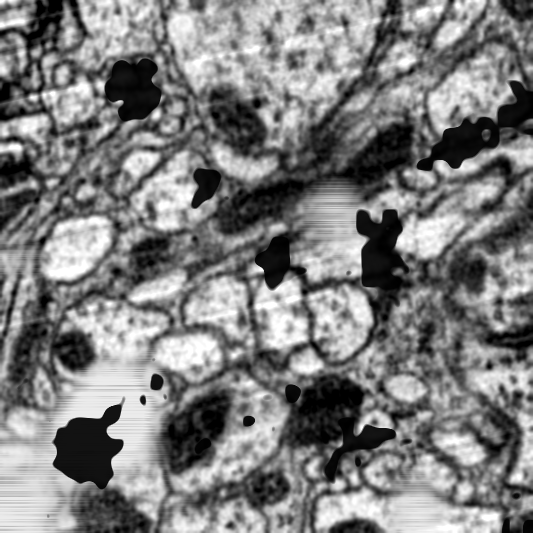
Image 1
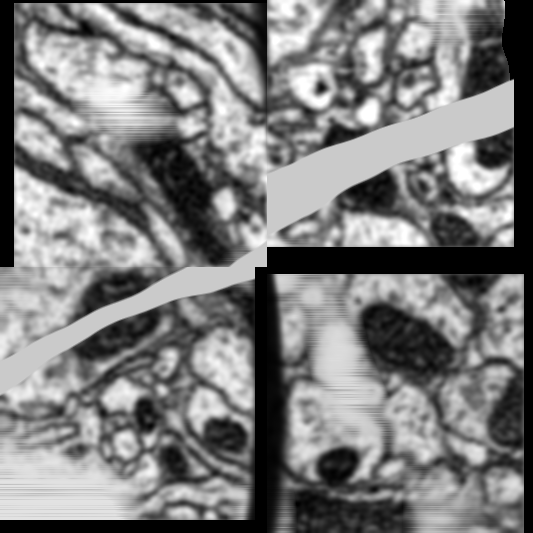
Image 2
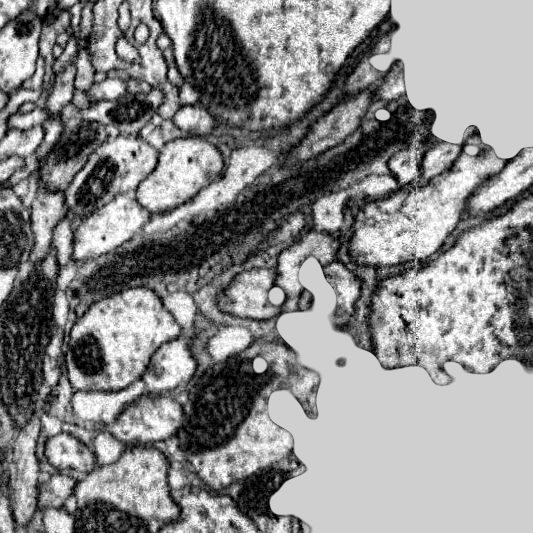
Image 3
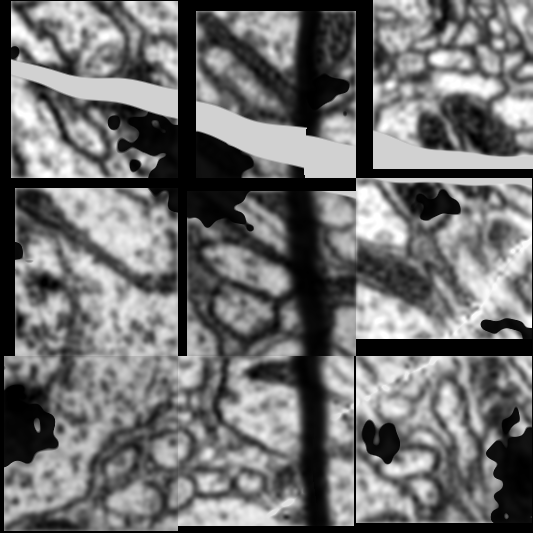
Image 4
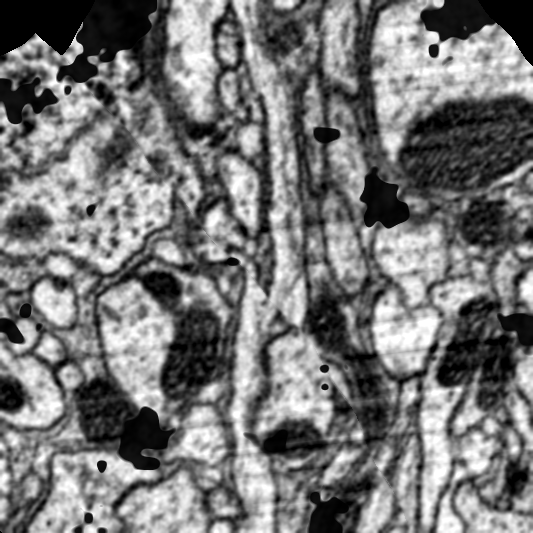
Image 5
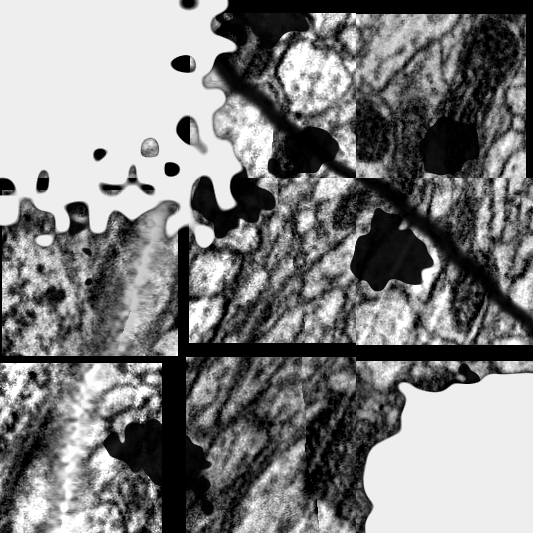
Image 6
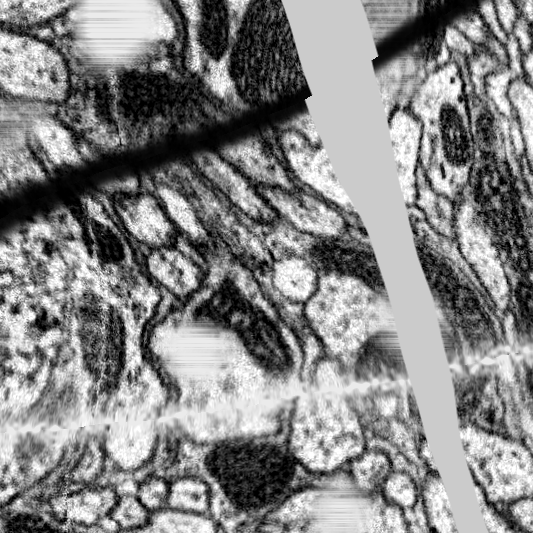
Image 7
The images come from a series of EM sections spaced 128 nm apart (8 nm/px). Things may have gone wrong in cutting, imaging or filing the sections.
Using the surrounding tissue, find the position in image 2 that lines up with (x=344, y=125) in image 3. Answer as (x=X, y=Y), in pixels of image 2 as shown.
(x=140, y=193)

